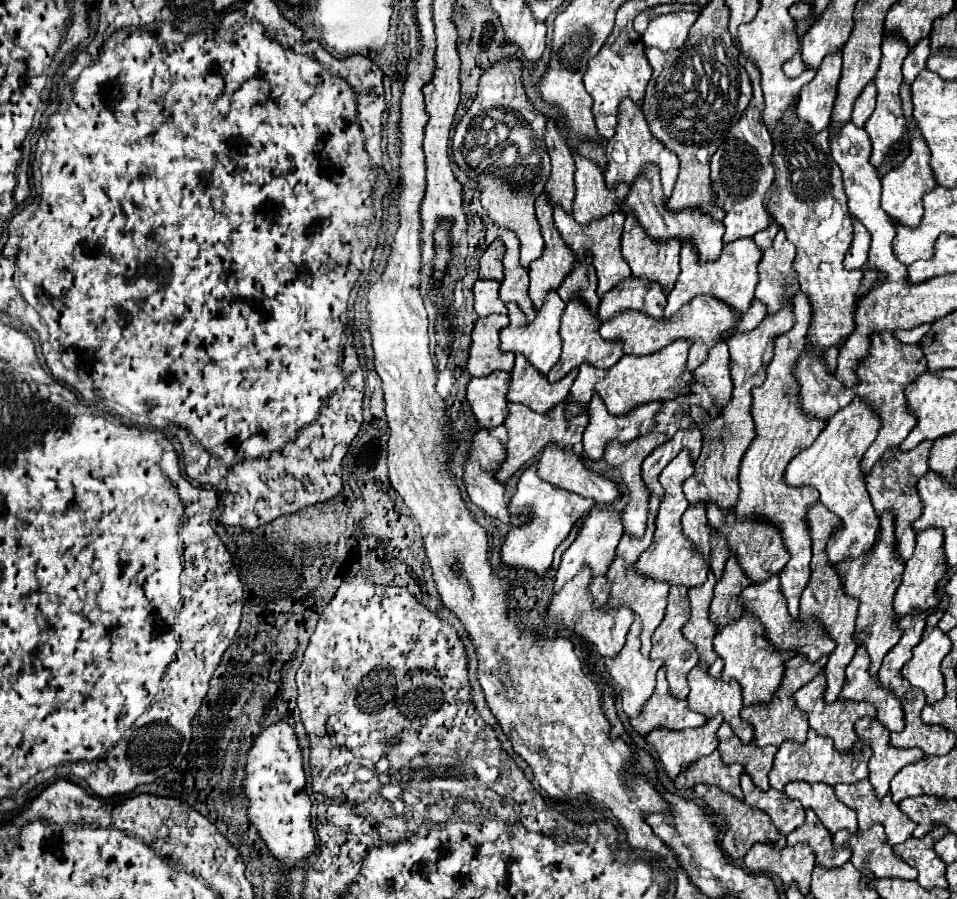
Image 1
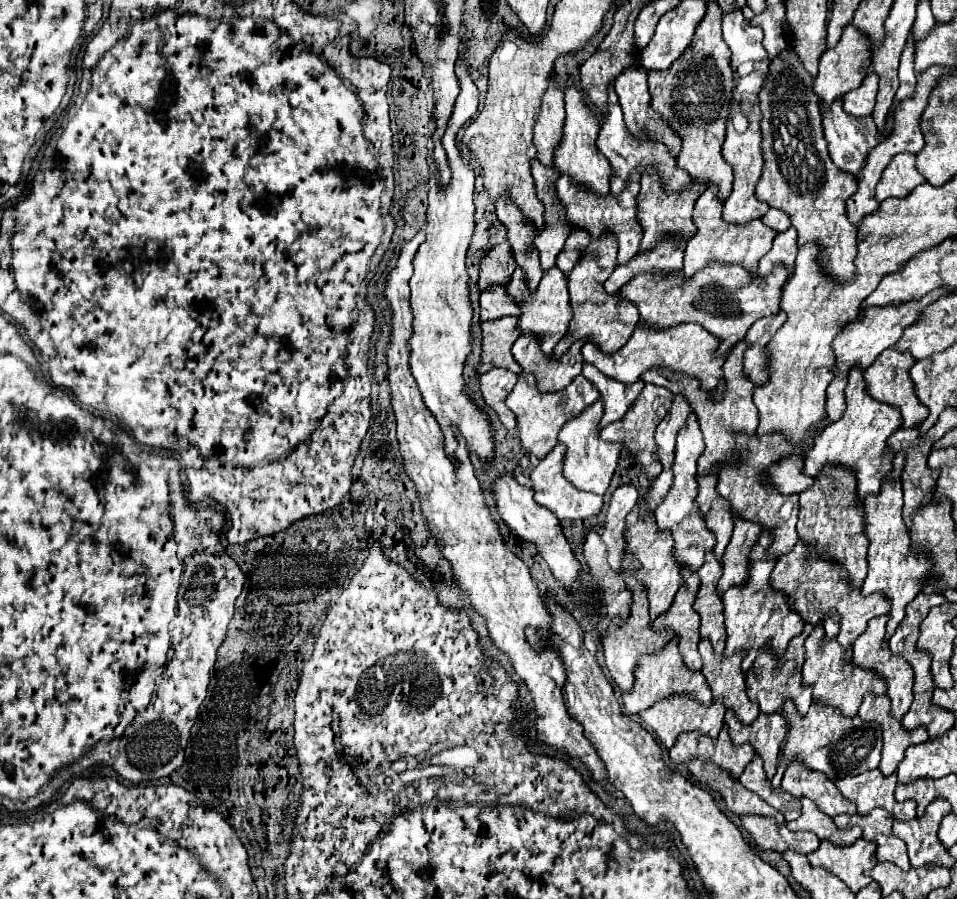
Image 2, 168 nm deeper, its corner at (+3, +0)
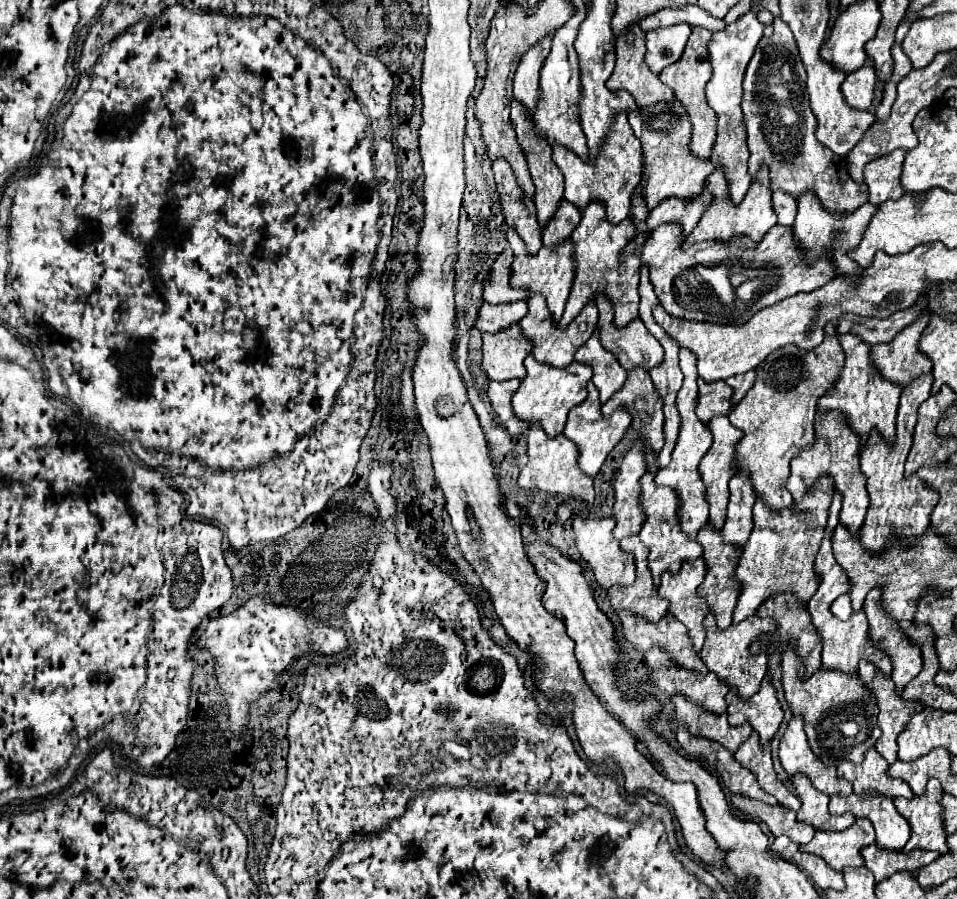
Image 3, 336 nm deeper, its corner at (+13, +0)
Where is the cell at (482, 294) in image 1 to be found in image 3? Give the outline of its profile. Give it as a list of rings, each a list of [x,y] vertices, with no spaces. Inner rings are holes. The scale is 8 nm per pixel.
[[[516,301],[516,303],[506,303],[506,305],[490,305],[484,303],[480,307],[478,313],[478,321],[476,327],[484,333],[496,333],[496,331],[504,331],[506,327],[520,323],[520,319],[526,315],[528,305],[524,301]]]

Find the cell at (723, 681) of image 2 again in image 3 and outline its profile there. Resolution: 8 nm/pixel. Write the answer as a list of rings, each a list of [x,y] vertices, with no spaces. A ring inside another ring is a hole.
[[[708,613],[706,619],[704,619],[704,625],[706,625],[706,641],[704,641],[700,657],[708,665],[708,671],[716,673],[728,687],[736,687],[738,695],[742,699],[752,697],[760,689],[760,681],[766,675],[766,661],[768,661],[768,657],[766,657],[764,651],[758,653],[758,655],[752,655],[750,653],[750,645],[760,641],[760,637],[764,637],[766,647],[768,647],[772,631],[776,631],[776,621],[772,617],[760,619],[760,617],[754,615],[750,619],[744,619],[742,623],[730,625],[726,631],[718,631],[714,613]]]

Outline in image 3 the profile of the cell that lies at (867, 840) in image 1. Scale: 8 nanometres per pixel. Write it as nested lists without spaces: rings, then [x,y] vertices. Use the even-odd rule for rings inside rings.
[[[834,795],[830,799],[830,813],[842,815],[852,811],[856,817],[866,817],[872,821],[876,829],[876,845],[892,851],[904,849],[906,841],[910,839],[910,825],[908,821],[896,811],[892,799],[884,795]]]

